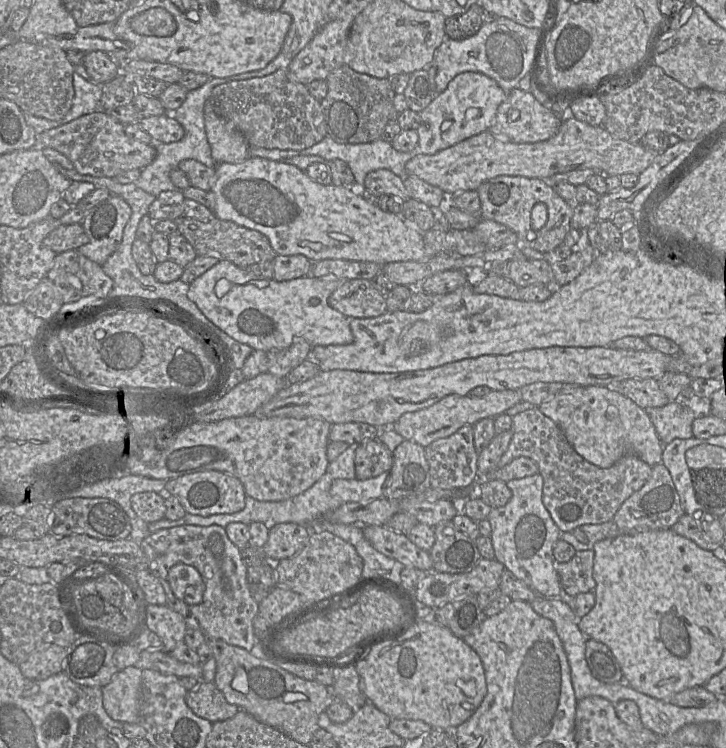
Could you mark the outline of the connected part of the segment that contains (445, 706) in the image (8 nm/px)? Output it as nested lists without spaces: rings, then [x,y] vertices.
[[[420,619],[399,639],[374,646],[369,654],[357,664],[356,669],[360,677],[360,688],[367,698],[367,702],[371,702],[381,712],[389,716],[391,720],[419,720],[430,725],[433,730],[454,731],[477,711],[487,694],[484,667],[479,655],[463,639],[455,636],[449,629],[432,619]]]

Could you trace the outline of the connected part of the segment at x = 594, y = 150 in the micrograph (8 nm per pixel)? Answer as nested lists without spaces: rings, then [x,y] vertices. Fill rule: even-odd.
[[[566,116],[559,130],[548,140],[535,143],[515,143],[507,138],[498,138],[490,131],[484,131],[432,155],[414,153],[414,156],[406,163],[405,171],[406,175],[414,175],[440,188],[447,197],[450,197],[459,192],[477,190],[483,182],[497,176],[523,176],[549,180],[557,173],[587,168],[605,176],[626,173],[639,175],[658,154],[656,151],[645,148],[641,143],[630,143],[612,136],[603,126],[591,126],[574,117]]]

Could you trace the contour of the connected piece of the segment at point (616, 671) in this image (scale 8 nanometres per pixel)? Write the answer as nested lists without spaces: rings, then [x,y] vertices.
[[[587,638],[585,656],[592,675],[606,684],[620,683],[623,673],[607,645]]]

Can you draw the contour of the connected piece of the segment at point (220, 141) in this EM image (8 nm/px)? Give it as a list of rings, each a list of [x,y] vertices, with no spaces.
[[[206,101],[204,123],[211,156],[218,163],[240,163],[249,157],[250,146],[232,123],[219,117]]]

